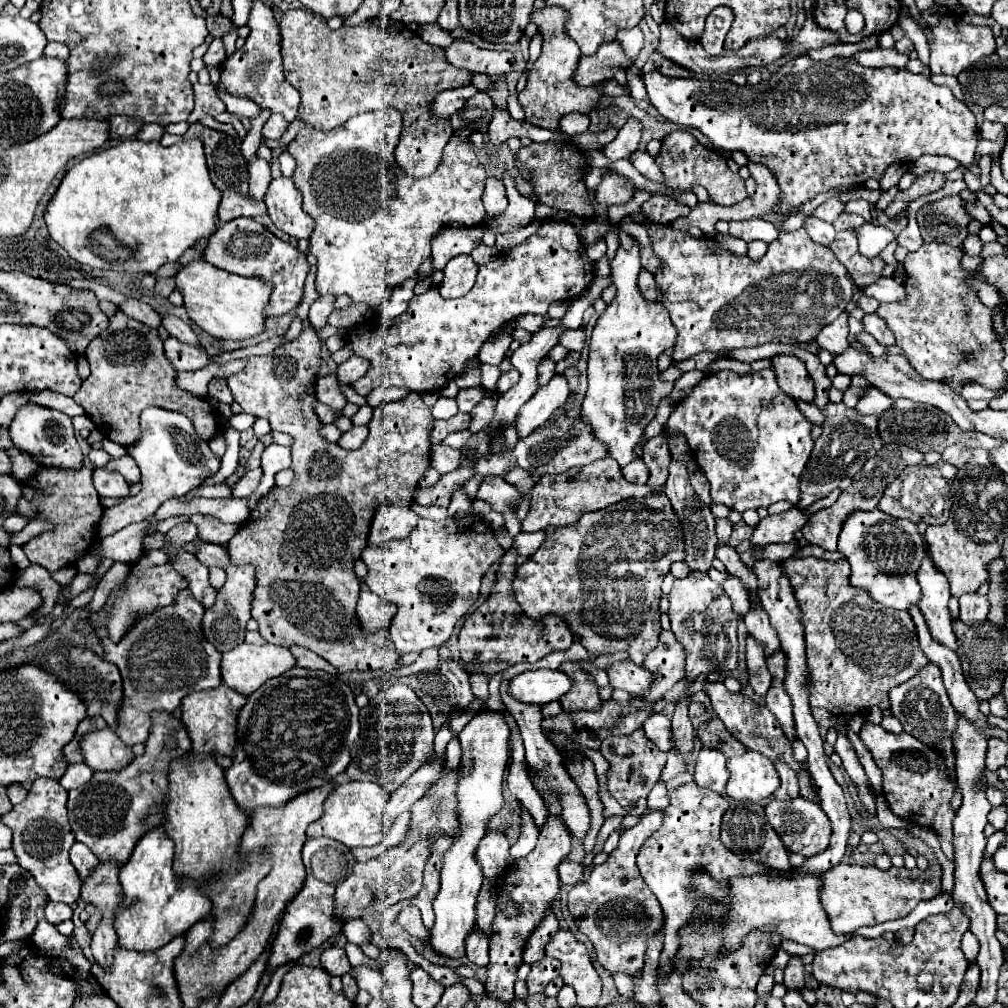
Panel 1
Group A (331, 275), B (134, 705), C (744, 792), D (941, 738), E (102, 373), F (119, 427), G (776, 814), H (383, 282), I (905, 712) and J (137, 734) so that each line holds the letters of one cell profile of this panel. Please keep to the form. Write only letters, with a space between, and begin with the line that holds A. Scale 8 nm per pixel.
A H
B J
C
D I
E F
G

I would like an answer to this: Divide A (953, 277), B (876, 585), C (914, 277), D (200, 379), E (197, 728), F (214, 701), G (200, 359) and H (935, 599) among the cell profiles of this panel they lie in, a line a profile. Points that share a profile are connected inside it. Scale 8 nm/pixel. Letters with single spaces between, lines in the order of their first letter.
A C
B
D
E F
G
H

